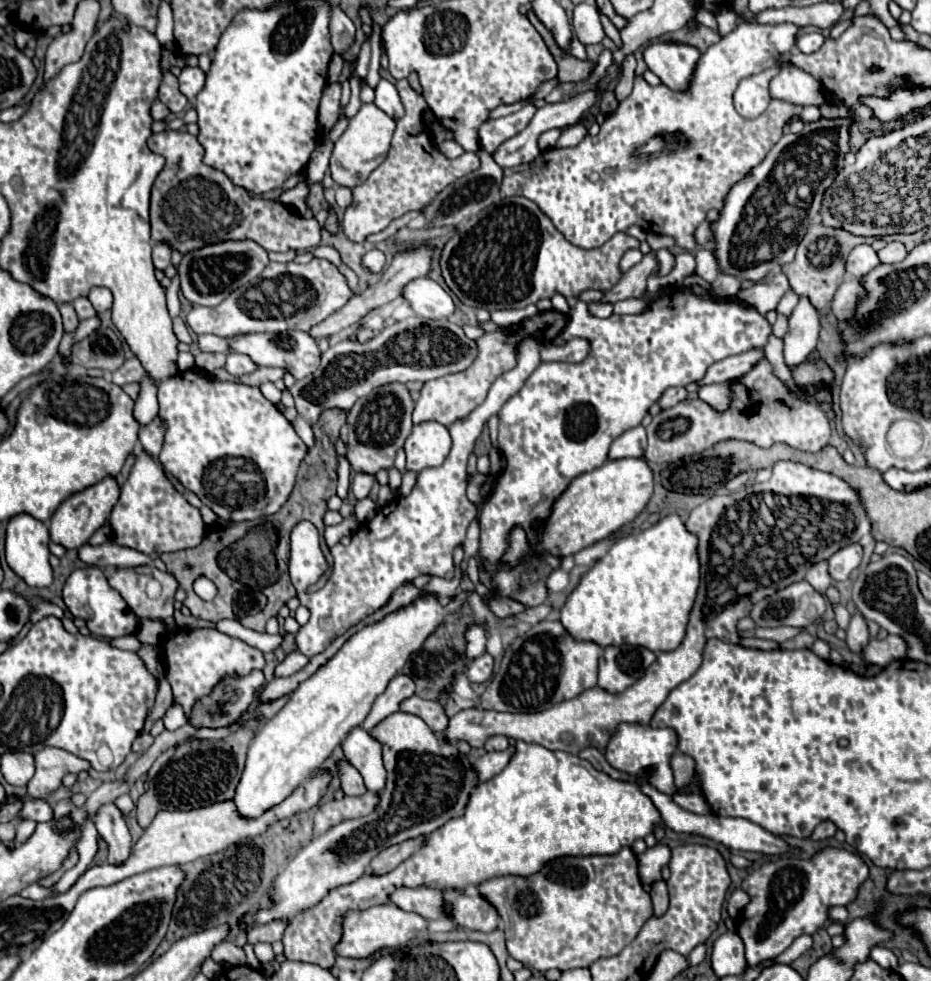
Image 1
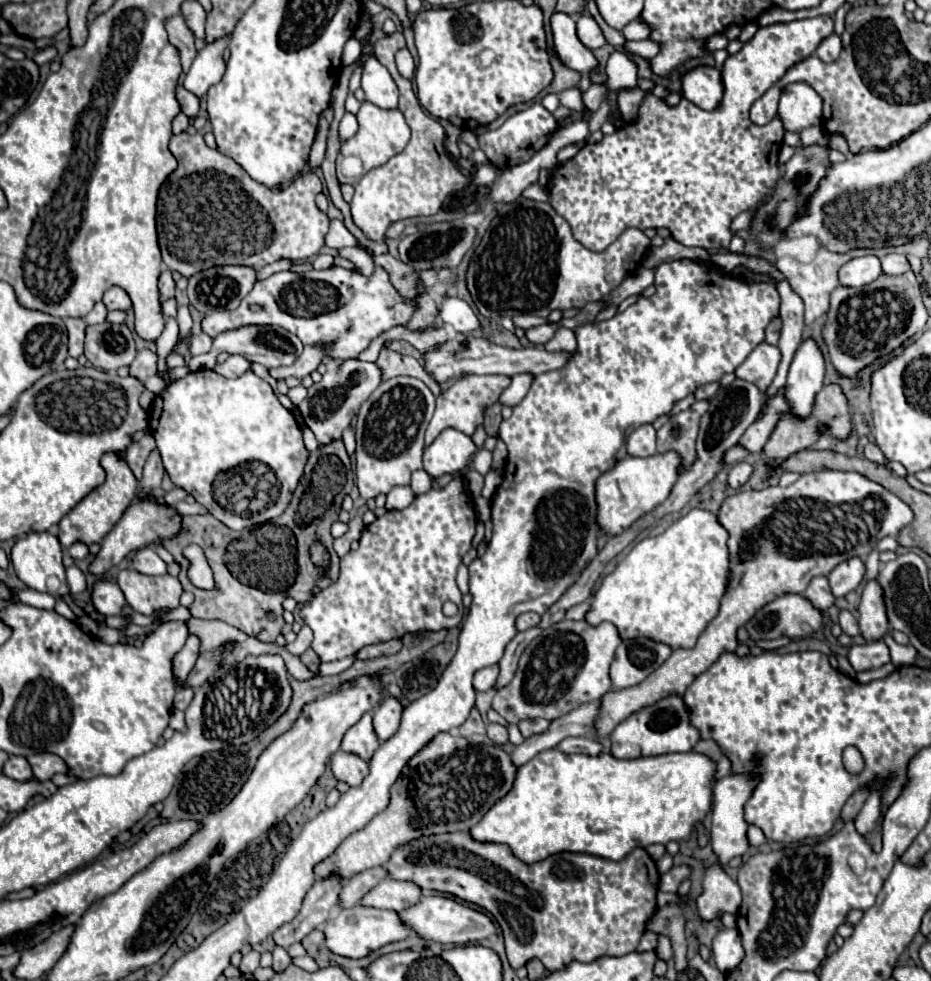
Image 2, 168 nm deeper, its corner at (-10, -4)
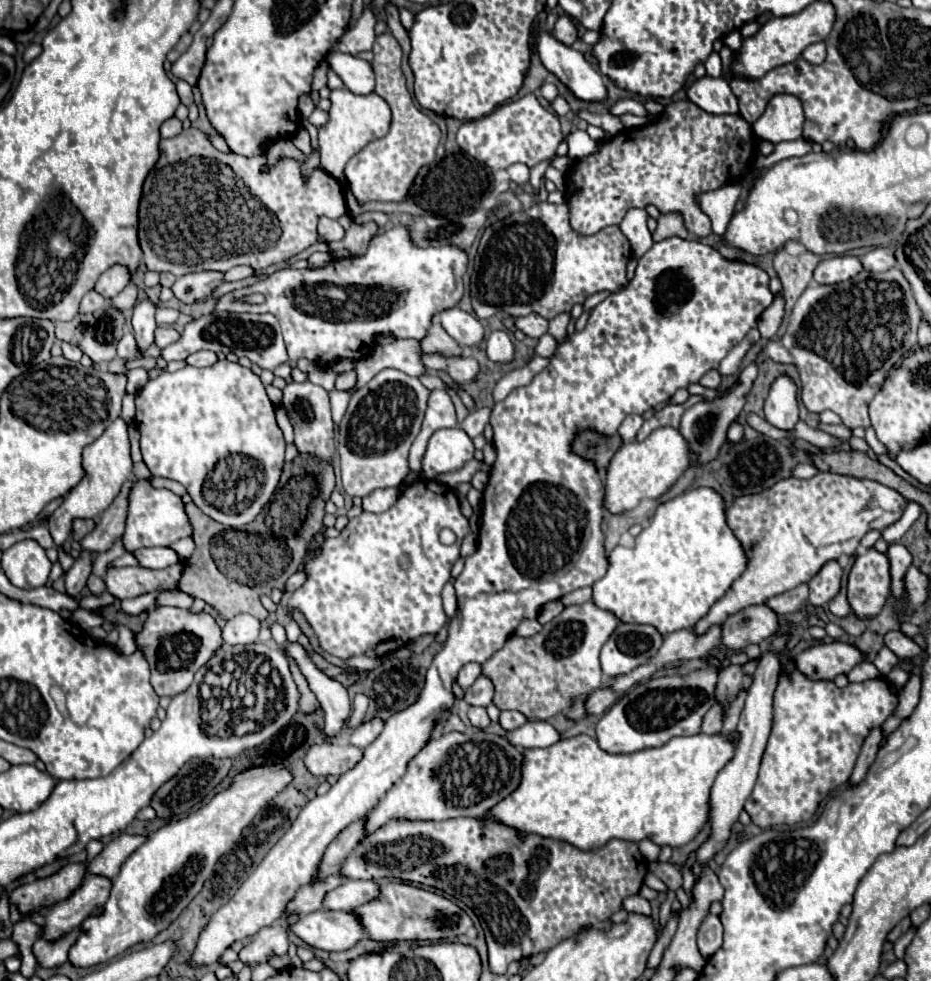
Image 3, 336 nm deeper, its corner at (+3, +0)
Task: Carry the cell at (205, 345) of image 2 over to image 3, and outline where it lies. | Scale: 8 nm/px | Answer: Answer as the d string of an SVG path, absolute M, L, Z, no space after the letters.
M157 327L157 329L155 329L155 345L157 345L159 349L175 343L177 339L179 339L179 333L177 333L175 329L171 329L171 327Z

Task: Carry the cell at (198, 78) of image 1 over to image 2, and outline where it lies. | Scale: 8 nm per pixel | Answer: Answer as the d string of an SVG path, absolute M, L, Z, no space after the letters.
M228 37L214 41L210 45L206 45L202 51L198 51L190 71L186 73L186 77L182 81L182 85L196 97L206 95L206 91L222 79L222 75L224 75L222 51L226 45L228 45Z

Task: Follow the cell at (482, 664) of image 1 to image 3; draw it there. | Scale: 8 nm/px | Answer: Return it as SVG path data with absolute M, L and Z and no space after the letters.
M467 663L457 675L457 683L461 689L467 689L475 683L475 679L481 675L481 665L479 663Z

